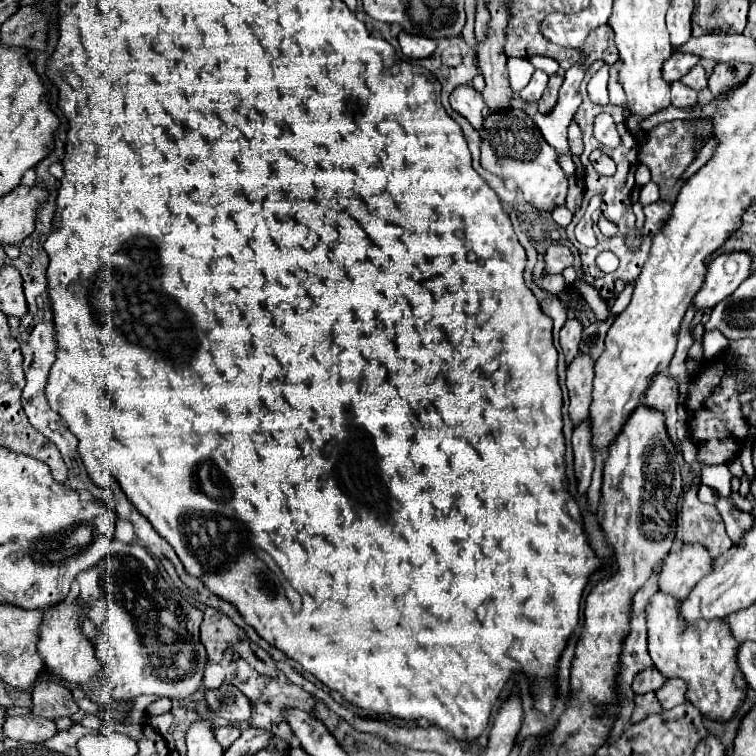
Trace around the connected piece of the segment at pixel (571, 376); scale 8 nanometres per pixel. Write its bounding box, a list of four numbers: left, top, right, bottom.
[567,353,595,427]

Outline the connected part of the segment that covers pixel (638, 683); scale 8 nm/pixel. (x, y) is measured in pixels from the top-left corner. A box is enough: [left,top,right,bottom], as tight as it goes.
[633,667,667,693]

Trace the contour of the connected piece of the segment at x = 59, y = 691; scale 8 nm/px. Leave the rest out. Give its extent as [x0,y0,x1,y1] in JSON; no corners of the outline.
[33,679,77,719]

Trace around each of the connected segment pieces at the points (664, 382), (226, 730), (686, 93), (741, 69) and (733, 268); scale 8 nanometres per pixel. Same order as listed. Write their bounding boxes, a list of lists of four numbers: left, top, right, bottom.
[[643,375,679,443],[215,727,241,749],[671,81,697,107],[709,61,753,97],[695,253,753,309]]

